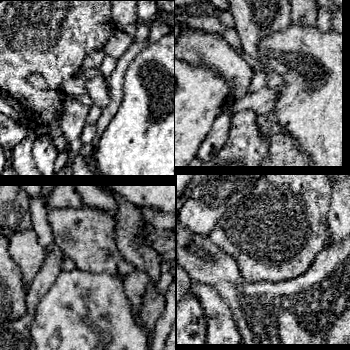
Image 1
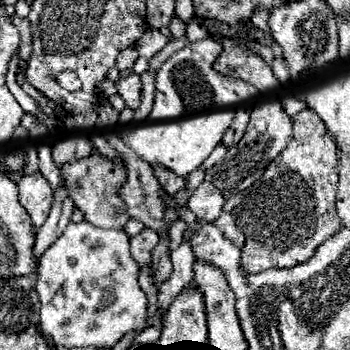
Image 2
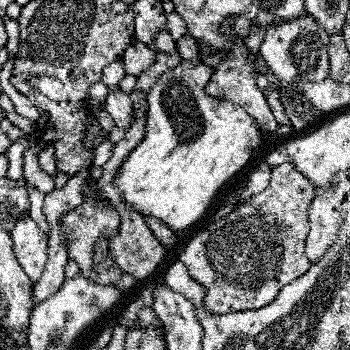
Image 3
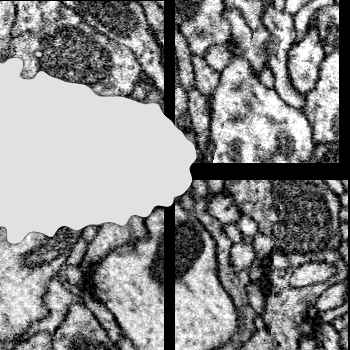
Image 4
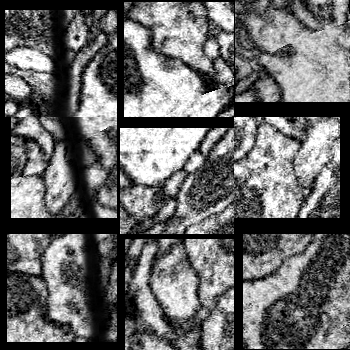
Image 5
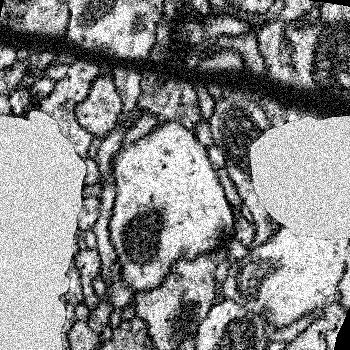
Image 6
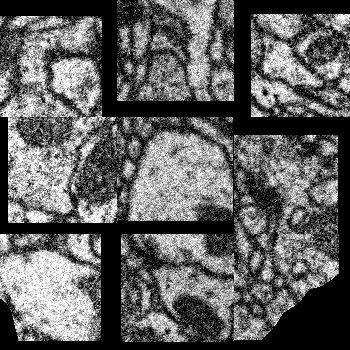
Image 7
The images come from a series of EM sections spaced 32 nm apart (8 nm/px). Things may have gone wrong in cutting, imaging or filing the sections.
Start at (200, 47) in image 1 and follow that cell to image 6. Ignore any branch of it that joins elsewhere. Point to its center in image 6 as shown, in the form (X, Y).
(181, 304)

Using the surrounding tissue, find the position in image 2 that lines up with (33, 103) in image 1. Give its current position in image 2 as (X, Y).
(66, 104)

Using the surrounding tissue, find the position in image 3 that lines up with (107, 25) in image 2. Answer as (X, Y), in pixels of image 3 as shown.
(95, 37)

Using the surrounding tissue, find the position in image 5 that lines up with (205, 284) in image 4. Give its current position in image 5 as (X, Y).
(96, 113)

